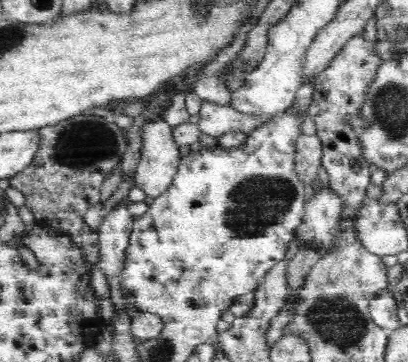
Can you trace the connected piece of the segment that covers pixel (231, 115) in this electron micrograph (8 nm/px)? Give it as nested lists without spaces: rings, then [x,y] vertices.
[[[202,100],[201,108],[198,113],[200,119],[198,126],[201,131],[208,135],[222,135],[230,129],[240,129],[251,133],[260,125],[270,123],[276,114],[256,114],[254,112],[240,112],[230,105],[230,107],[220,107],[220,105],[212,105]]]

